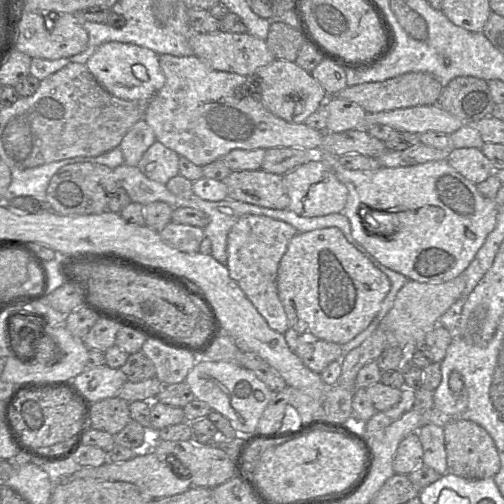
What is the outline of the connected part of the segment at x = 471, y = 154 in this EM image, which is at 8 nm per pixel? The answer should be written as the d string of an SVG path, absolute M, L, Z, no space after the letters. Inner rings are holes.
M450 148L447 163L474 184L484 181L493 173L490 161L477 148Z

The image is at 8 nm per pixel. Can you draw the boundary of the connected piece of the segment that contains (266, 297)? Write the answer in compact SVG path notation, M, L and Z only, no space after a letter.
M244 215L231 228L227 238L227 268L247 298L265 318L270 328L284 334L290 327L278 295L279 263L297 230L287 222L265 215Z

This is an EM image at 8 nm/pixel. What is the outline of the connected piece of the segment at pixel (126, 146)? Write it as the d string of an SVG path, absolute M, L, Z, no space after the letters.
M144 119L139 120L128 130L119 145L124 164L137 166L143 154L155 141L157 140L152 128Z

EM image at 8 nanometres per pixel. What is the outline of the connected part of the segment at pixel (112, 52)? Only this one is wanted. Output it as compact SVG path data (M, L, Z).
M117 41L103 43L85 65L98 83L110 94L124 100L150 101L165 84L159 55L133 43Z

